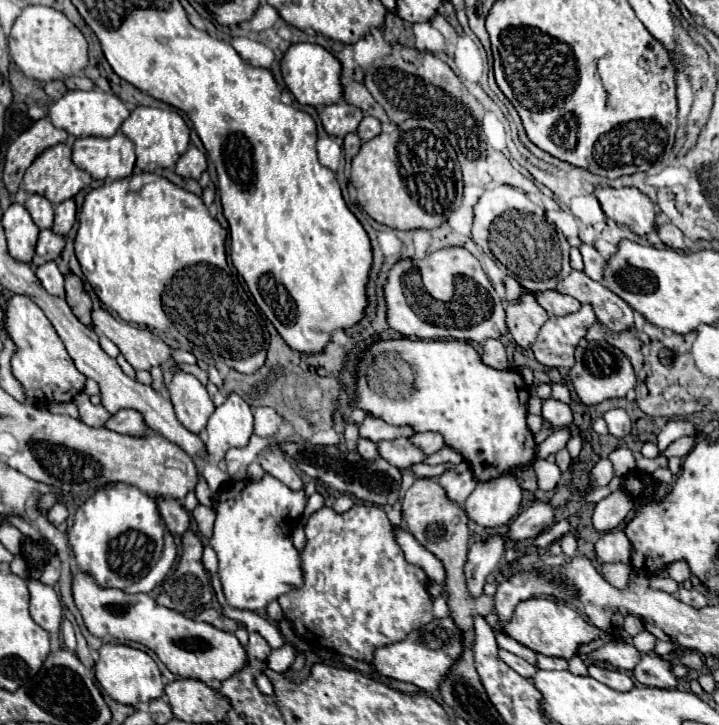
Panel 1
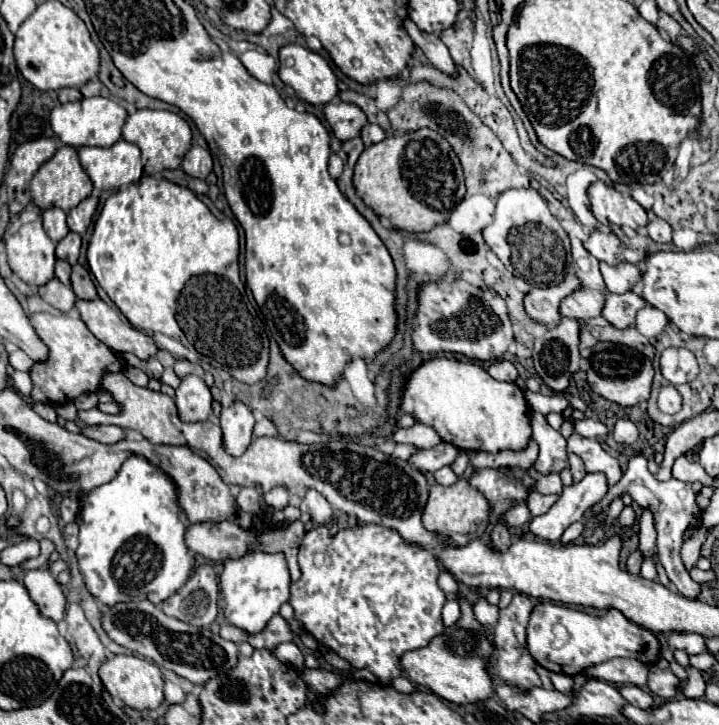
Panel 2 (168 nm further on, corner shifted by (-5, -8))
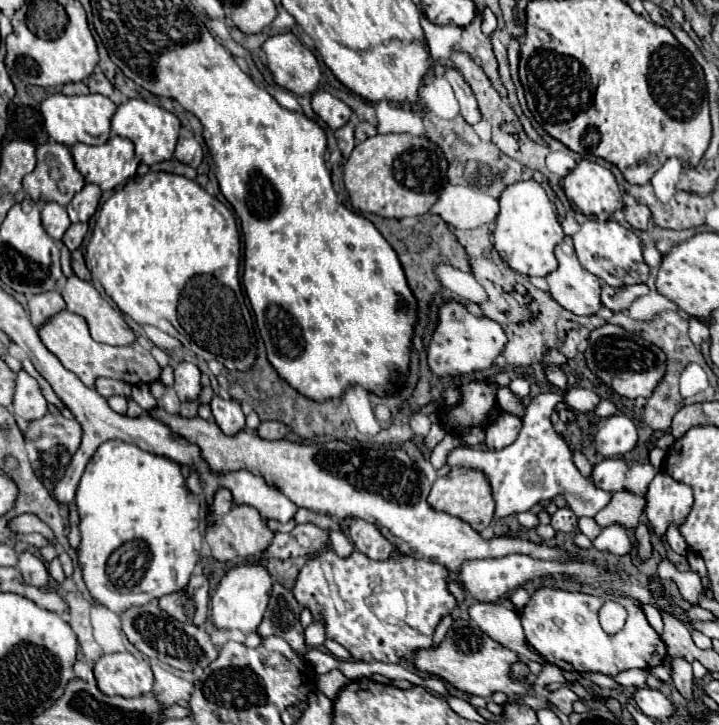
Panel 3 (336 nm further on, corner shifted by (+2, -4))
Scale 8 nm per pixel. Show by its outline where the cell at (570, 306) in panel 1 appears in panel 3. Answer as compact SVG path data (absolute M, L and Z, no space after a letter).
M566 236L554 248L554 254L558 260L558 268L546 276L552 298L572 314L578 316L596 314L602 306L600 280L580 266L572 238Z

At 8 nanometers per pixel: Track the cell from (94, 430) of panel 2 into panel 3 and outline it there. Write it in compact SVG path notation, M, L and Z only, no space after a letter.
M48 412L44 418L30 422L24 430L24 436L40 452L52 452L58 446L64 446L72 456L78 450L82 428L74 418L64 418L60 412Z

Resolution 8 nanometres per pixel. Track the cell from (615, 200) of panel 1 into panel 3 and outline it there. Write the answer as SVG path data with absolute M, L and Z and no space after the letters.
M580 160L562 180L564 192L572 206L584 216L606 212L612 214L624 206L624 194L612 172L596 162Z

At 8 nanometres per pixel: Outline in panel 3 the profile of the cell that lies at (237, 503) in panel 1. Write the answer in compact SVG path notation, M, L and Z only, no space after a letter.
M238 566L228 570L212 594L212 624L222 630L240 630L244 634L254 632L262 622L270 590L272 580L262 566Z

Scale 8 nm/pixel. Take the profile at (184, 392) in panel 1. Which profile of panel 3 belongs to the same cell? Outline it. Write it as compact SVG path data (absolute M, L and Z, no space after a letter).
M178 362L174 364L174 386L172 386L182 402L196 400L202 386L200 386L200 370L192 362Z

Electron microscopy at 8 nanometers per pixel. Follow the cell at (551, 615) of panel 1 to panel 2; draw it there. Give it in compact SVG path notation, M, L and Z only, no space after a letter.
M539 602L529 618L527 648L537 664L551 672L575 676L589 666L605 660L627 656L653 664L659 656L659 642L653 632L629 622L619 610L607 610L601 616L591 616L553 602Z

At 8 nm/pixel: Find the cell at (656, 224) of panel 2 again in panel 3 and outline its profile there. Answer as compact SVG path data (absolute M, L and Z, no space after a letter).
M626 204L622 208L622 212L624 212L624 216L626 216L626 220L632 228L648 230L648 226L652 222L652 214L650 214L648 206L644 206L644 204Z

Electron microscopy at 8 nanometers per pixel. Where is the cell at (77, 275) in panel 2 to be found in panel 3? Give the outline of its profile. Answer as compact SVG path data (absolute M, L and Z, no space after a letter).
M74 250L74 252L72 252L72 270L74 270L74 274L76 274L78 278L90 280L90 272L88 272L88 268L86 268L86 262L84 262L84 256L82 256L80 250Z

